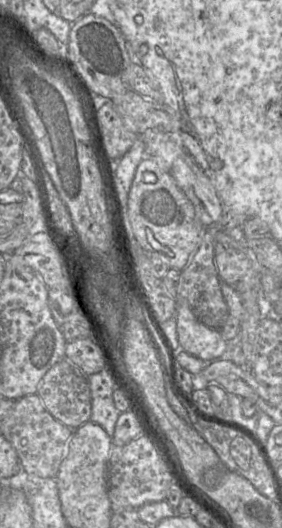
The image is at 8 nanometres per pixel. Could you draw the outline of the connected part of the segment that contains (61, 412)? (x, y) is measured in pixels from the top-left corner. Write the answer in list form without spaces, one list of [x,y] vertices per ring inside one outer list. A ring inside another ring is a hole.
[[[63,358],[47,371],[36,394],[49,413],[67,427],[76,430],[90,421],[92,399],[88,376],[68,359]]]

